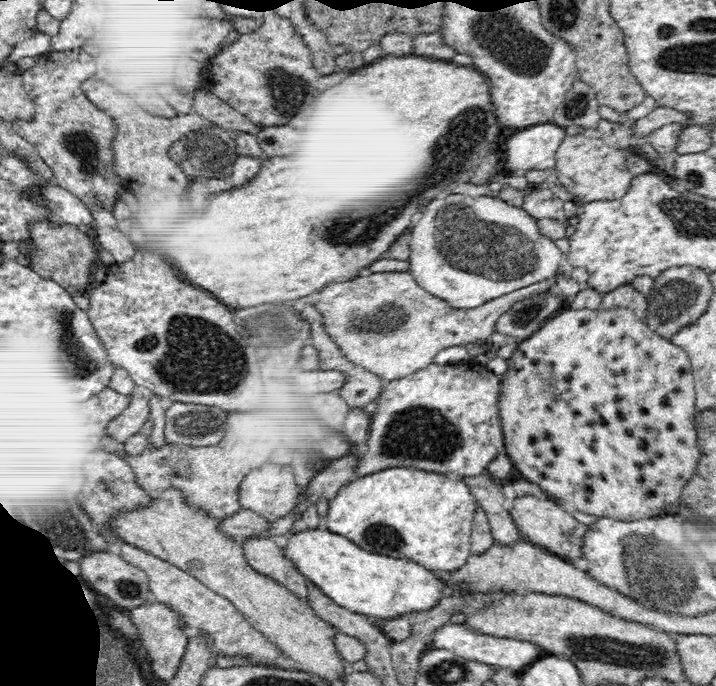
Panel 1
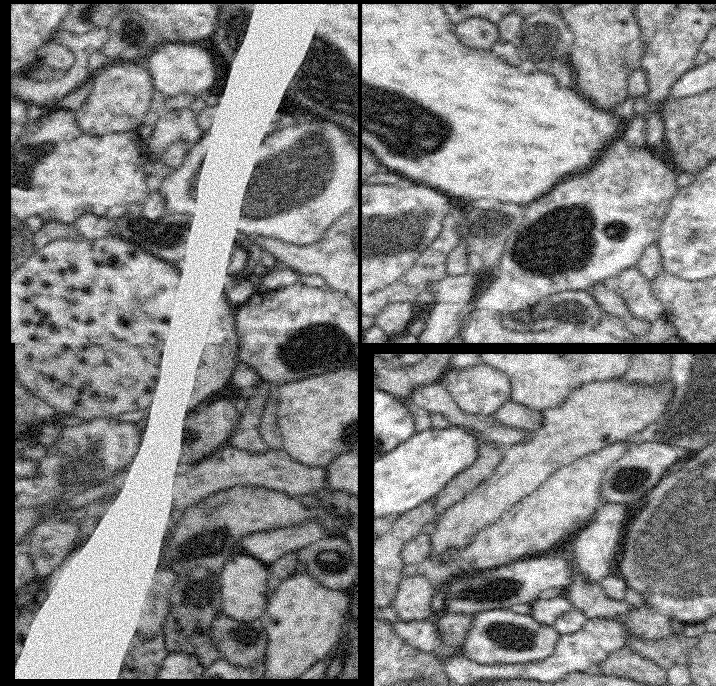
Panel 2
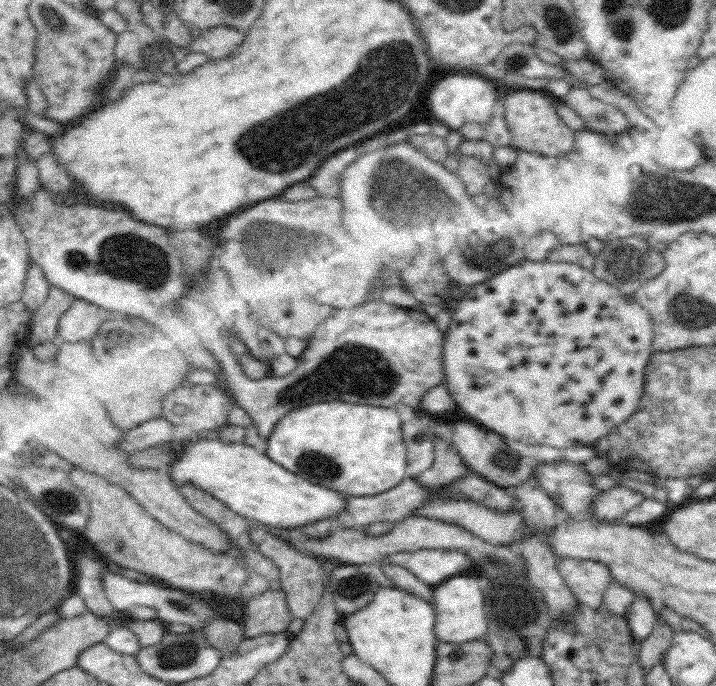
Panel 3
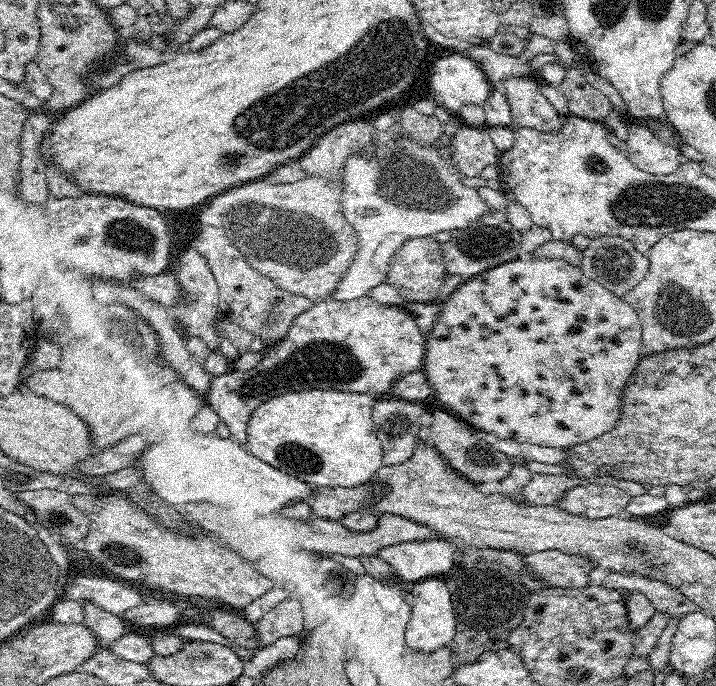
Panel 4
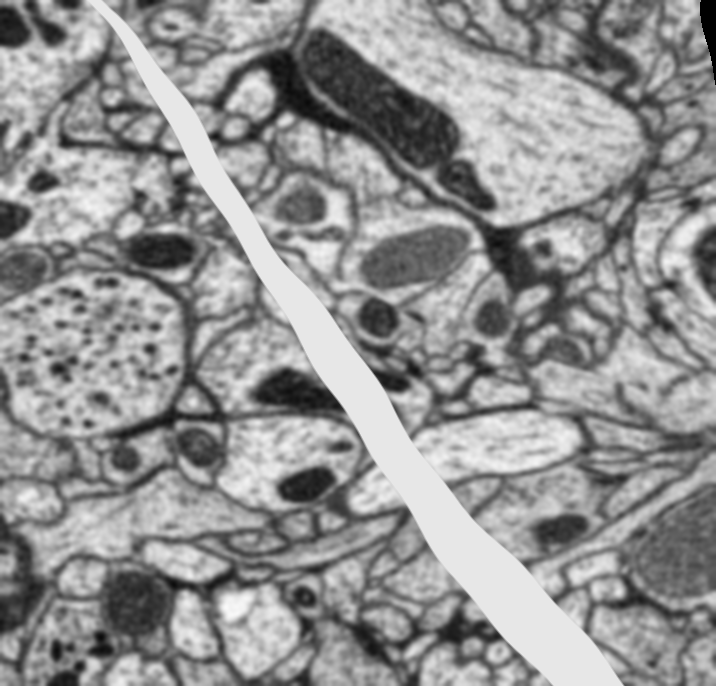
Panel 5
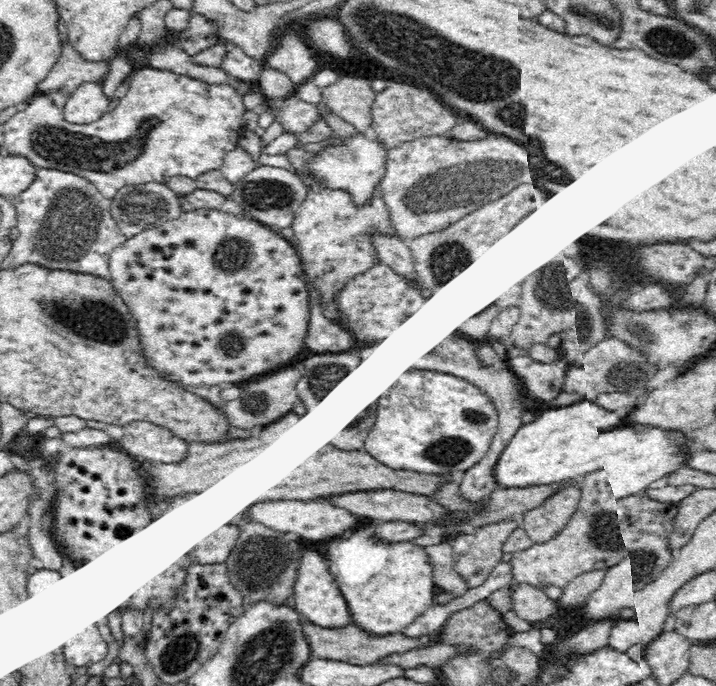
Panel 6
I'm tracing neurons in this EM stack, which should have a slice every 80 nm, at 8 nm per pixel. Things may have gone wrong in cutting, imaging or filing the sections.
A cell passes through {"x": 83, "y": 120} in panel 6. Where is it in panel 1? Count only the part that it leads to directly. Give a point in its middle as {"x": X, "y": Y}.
{"x": 705, "y": 176}

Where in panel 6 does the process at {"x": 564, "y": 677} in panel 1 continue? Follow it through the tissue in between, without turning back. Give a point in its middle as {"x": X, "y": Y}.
{"x": 318, "y": 602}

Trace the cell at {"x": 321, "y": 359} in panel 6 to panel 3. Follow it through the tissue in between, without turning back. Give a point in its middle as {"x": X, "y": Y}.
{"x": 419, "y": 437}

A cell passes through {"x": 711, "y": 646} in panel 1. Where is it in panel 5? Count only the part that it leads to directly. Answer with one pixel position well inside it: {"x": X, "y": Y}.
{"x": 85, "y": 578}

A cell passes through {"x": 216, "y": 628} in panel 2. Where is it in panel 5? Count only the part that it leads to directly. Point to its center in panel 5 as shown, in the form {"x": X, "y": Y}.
{"x": 216, "y": 681}

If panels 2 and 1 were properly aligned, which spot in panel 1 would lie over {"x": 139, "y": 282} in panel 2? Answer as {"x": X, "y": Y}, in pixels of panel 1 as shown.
{"x": 549, "y": 360}

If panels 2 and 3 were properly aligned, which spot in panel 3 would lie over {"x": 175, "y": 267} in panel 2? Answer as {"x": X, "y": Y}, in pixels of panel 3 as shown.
{"x": 466, "y": 292}

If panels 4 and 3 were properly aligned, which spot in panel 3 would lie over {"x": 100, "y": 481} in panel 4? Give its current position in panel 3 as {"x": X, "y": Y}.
{"x": 106, "y": 464}

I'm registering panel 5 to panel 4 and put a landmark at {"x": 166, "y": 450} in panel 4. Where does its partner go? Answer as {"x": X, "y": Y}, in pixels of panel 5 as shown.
{"x": 524, "y": 424}

